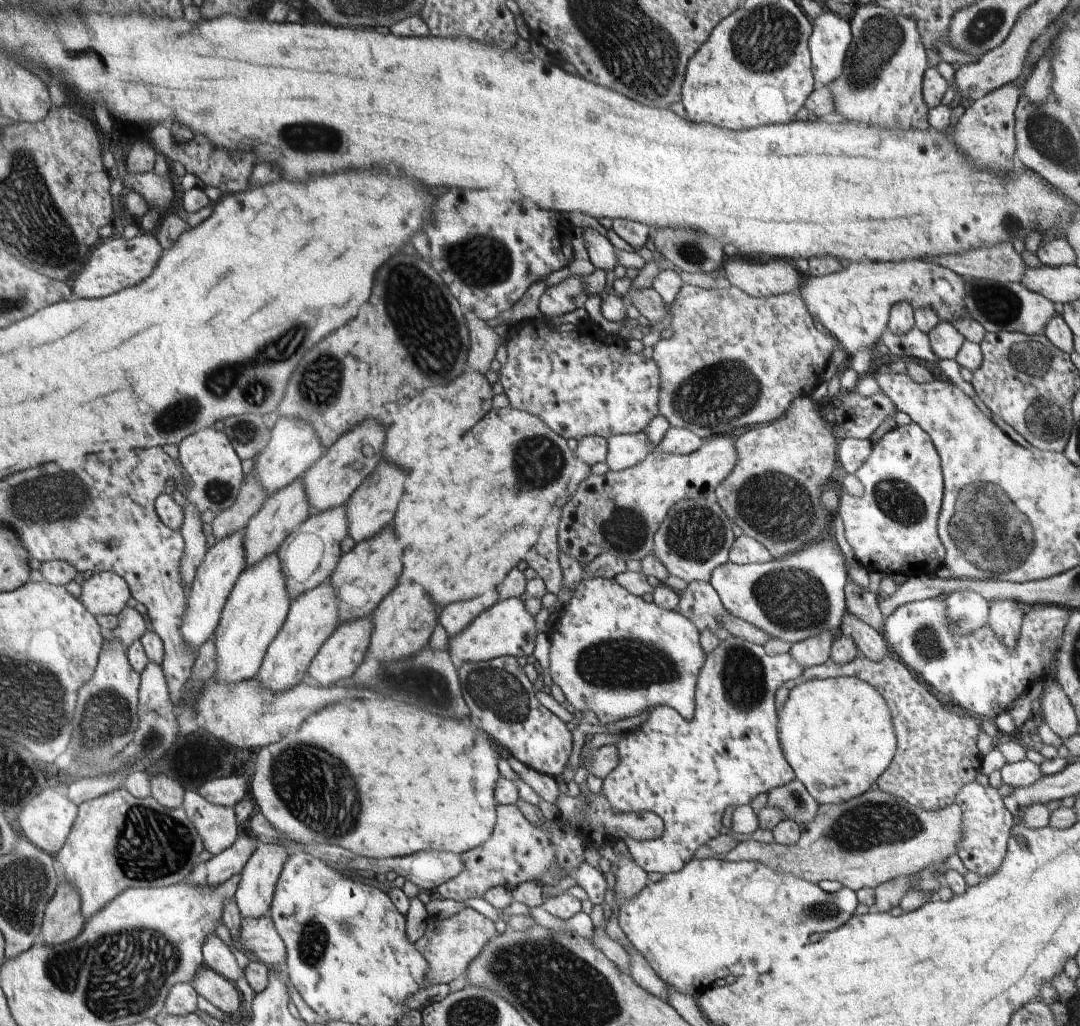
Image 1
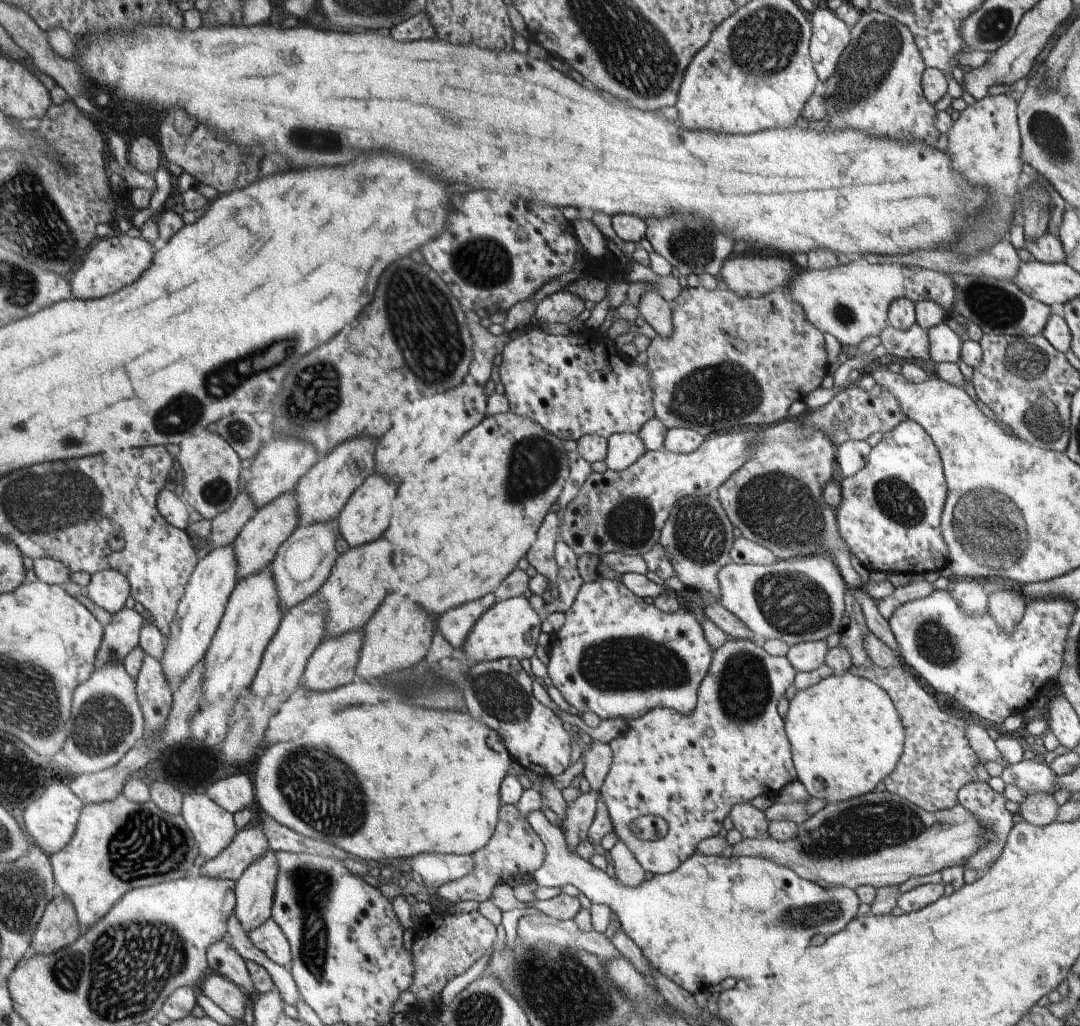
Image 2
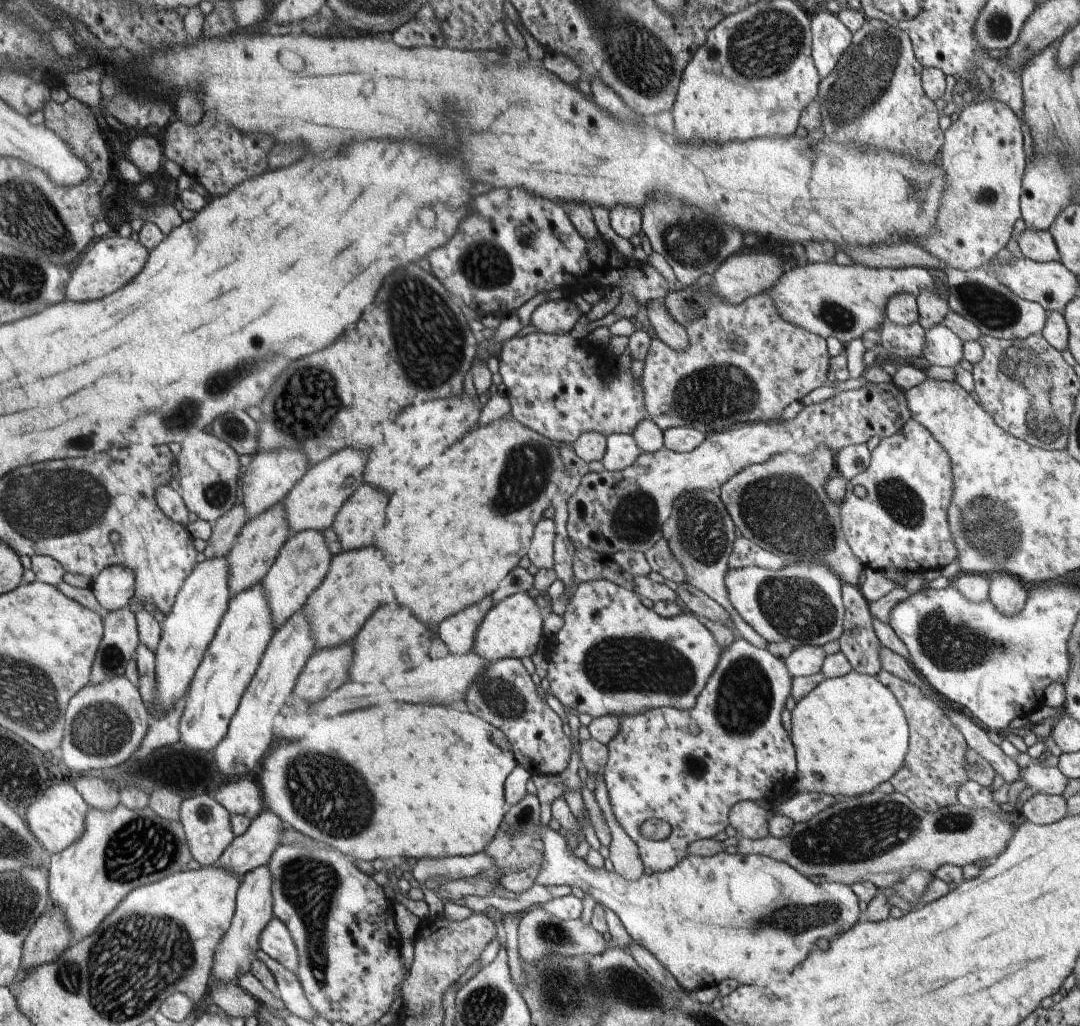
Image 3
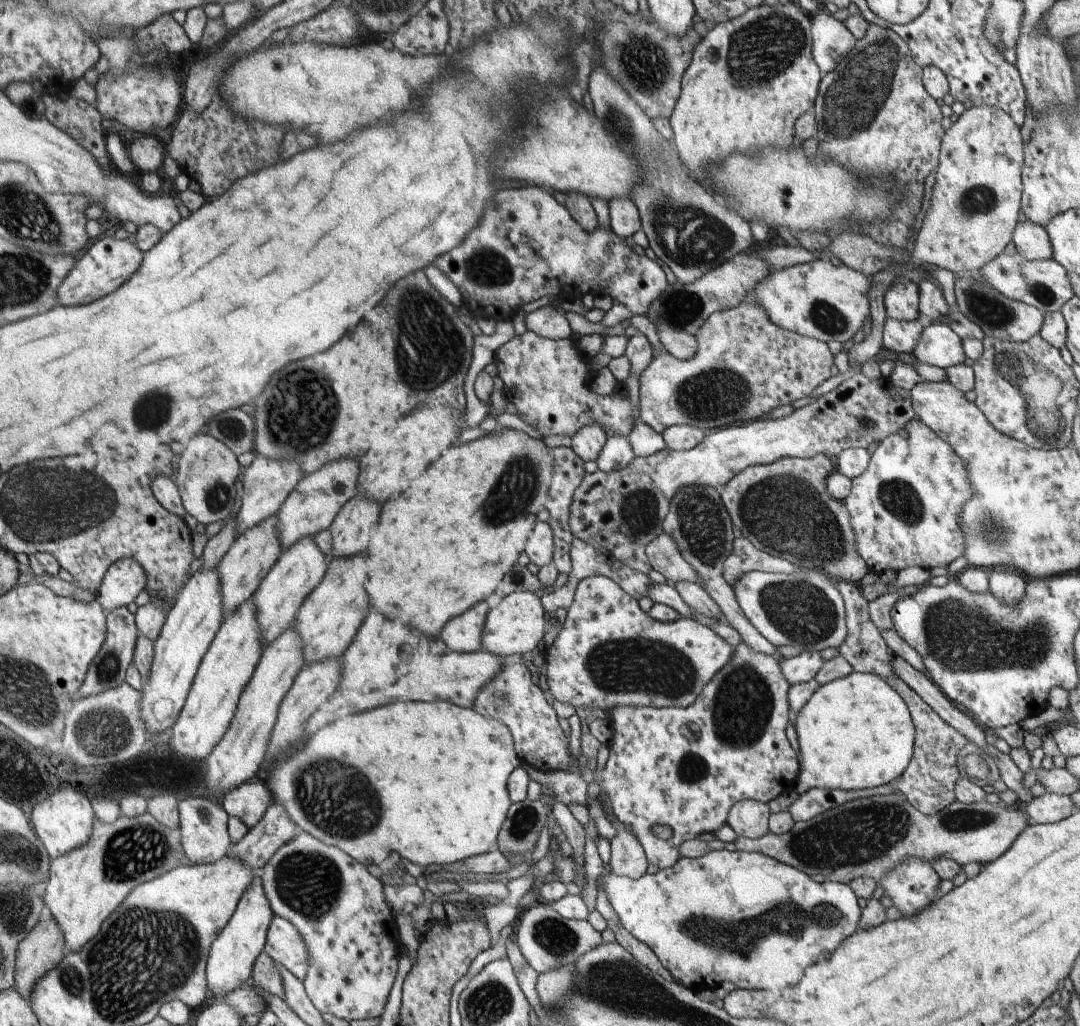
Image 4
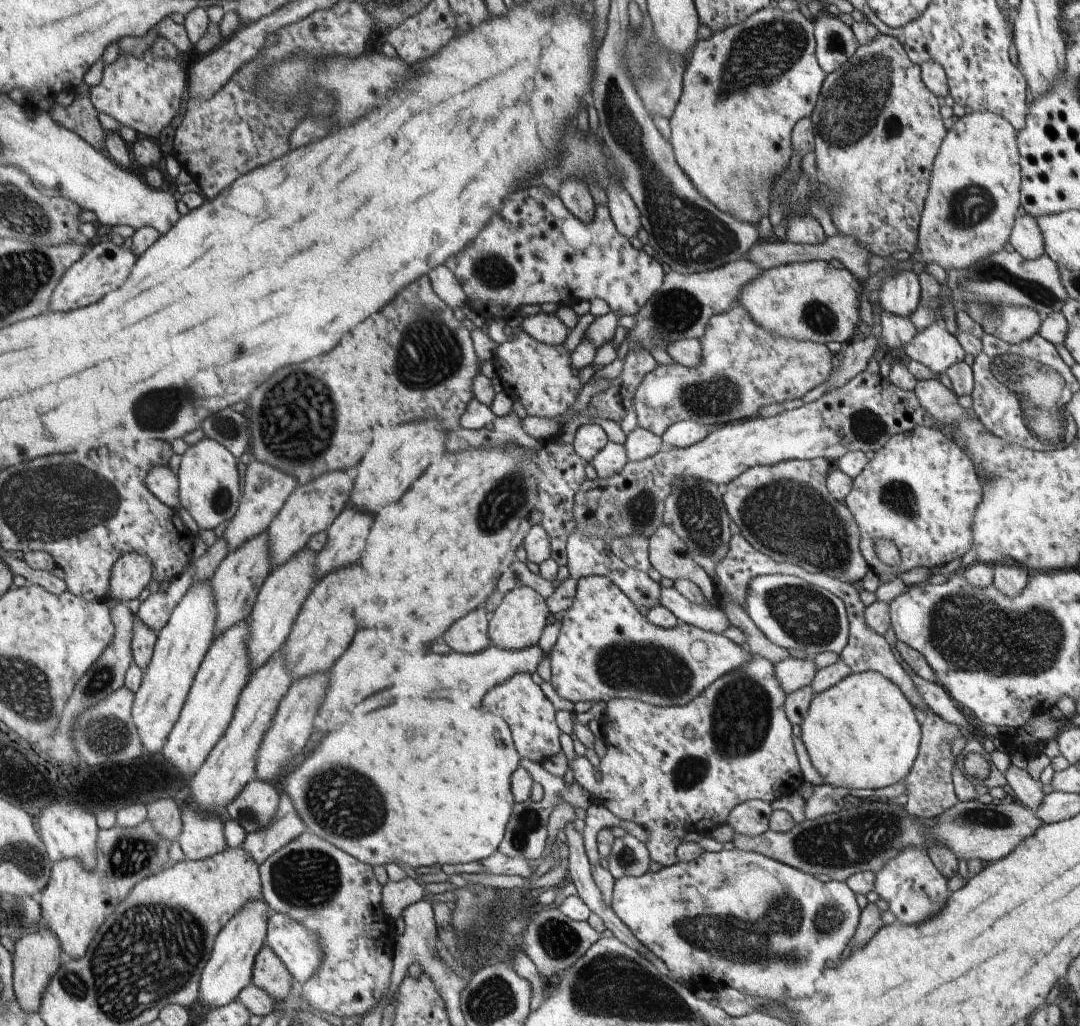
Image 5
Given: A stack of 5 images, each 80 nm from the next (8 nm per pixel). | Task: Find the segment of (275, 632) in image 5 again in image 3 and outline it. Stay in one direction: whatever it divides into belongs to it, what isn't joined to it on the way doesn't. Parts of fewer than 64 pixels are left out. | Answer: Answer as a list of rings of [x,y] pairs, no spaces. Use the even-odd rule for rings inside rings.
[[[308,529],[298,531],[283,544],[275,564],[263,579],[267,601],[271,607],[271,617],[276,626],[286,623],[296,611],[304,608],[311,594],[323,583],[330,570],[334,555],[328,549],[323,531]]]

